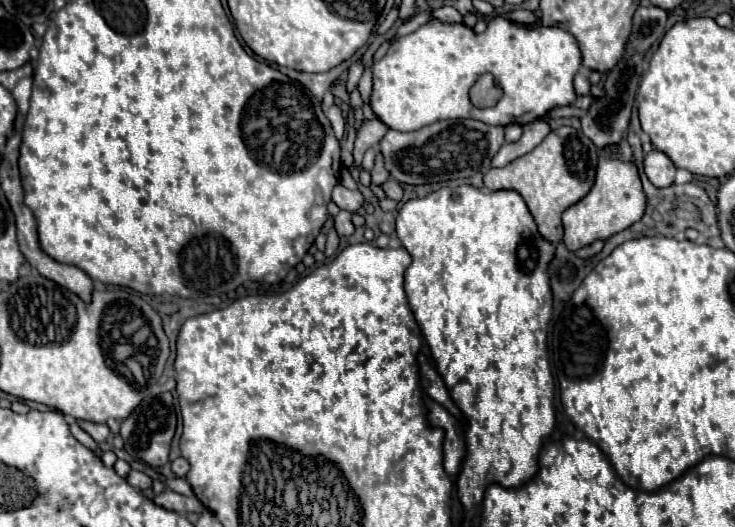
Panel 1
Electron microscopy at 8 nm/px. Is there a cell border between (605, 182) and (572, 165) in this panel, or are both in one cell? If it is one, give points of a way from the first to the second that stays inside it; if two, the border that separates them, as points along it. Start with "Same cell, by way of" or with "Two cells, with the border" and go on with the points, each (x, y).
Two cells, with the border (569, 208), (573, 204), (577, 204), (579, 200), (583, 200), (591, 191), (592, 185), (595, 185), (597, 168), (599, 167), (601, 157), (600, 153)

